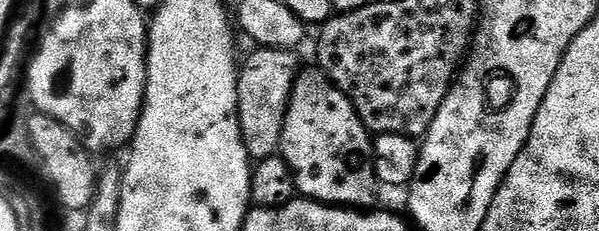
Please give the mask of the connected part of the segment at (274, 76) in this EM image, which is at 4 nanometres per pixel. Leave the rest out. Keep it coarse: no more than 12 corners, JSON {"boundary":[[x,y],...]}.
{"boundary":[[252,49],[238,67],[249,160],[277,154],[302,64],[295,50]]}

